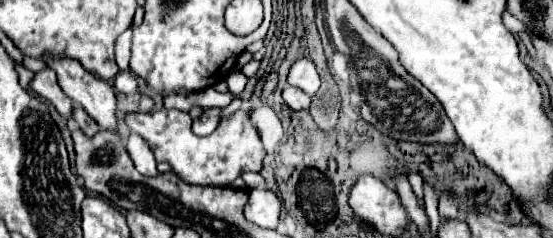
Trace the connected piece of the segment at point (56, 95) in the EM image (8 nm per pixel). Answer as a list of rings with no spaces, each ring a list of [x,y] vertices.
[[[43,68],[43,70],[35,72],[33,80],[29,82],[29,88],[31,88],[35,94],[39,94],[41,98],[49,100],[49,102],[59,110],[61,116],[65,116],[65,118],[71,116],[73,102],[71,102],[71,100],[63,94],[63,90],[59,88],[59,84],[57,84],[57,76],[55,76],[53,70]]]

